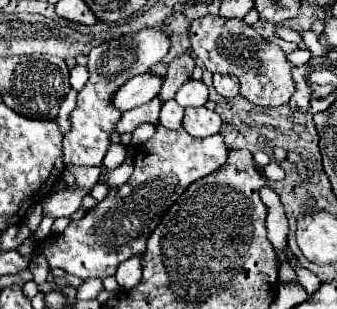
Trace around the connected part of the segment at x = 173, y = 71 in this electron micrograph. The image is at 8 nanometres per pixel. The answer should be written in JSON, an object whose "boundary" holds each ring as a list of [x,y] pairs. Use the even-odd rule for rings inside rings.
{"boundary":[[[183,54],[179,56],[177,60],[173,60],[167,68],[167,74],[165,74],[165,84],[163,84],[163,90],[159,92],[159,98],[161,98],[161,104],[169,102],[175,98],[175,92],[179,90],[179,86],[189,78],[189,74],[193,72],[195,64],[191,60],[191,56]]]}

